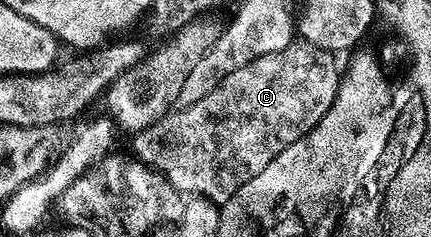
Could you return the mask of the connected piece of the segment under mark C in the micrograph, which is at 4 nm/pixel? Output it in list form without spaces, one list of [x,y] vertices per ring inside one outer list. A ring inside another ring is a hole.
[[[305,41],[289,43],[276,53],[264,53],[256,61],[228,73],[212,93],[204,93],[200,101],[171,110],[160,121],[133,136],[133,158],[163,175],[183,197],[206,199],[221,205],[228,202],[252,177],[264,173],[288,145],[300,141],[328,113],[338,92],[340,67],[333,54]]]

